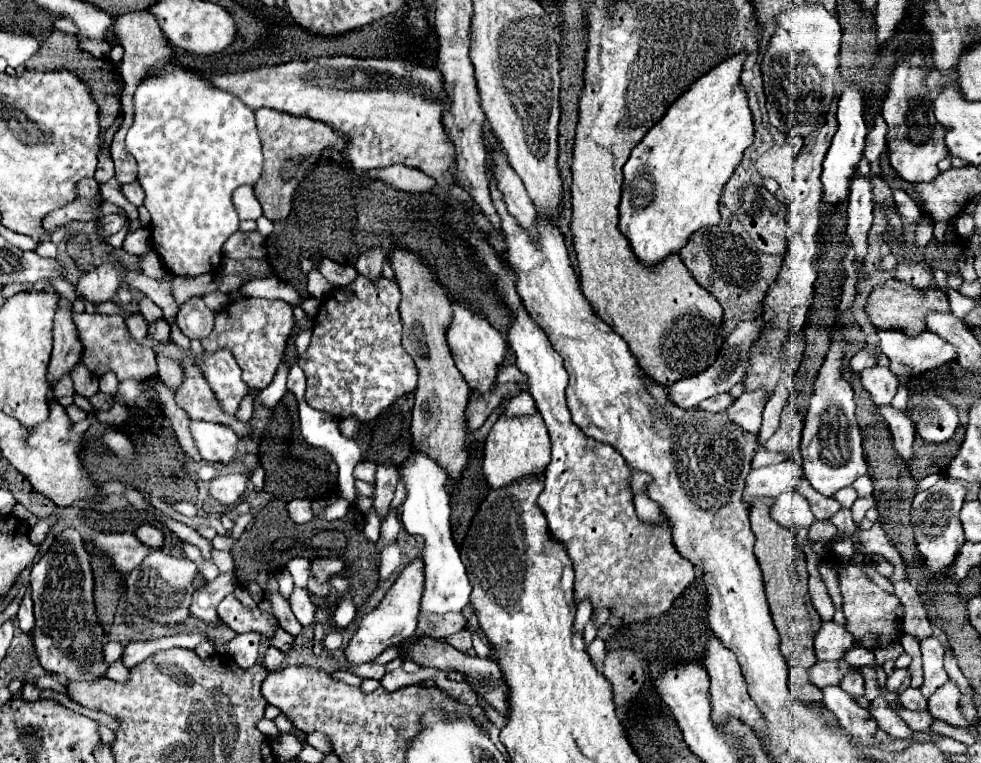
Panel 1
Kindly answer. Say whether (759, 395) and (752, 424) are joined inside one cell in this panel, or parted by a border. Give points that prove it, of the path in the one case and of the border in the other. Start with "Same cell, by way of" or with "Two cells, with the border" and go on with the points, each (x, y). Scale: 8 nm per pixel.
Same cell, by way of (754, 410)

